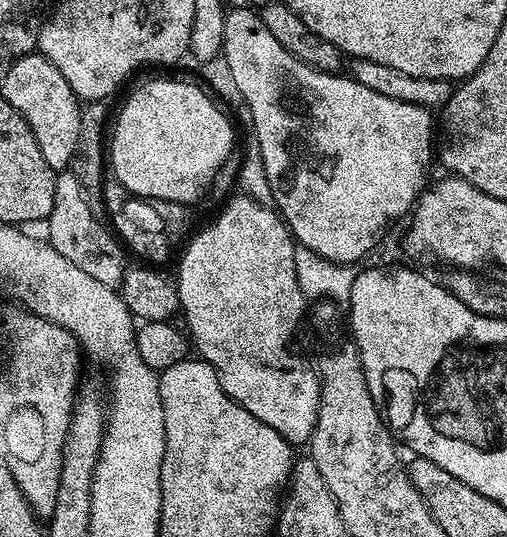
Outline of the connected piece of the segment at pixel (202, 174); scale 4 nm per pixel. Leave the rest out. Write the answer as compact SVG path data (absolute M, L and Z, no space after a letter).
M149 81L126 99L113 129L113 142L107 145L108 164L126 194L192 206L224 167L233 149L235 125L230 114L198 85Z

